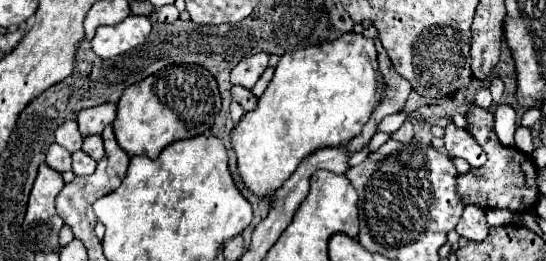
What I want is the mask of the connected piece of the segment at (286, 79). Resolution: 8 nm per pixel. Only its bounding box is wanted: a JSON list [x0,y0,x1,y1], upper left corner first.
[232,33,382,193]

